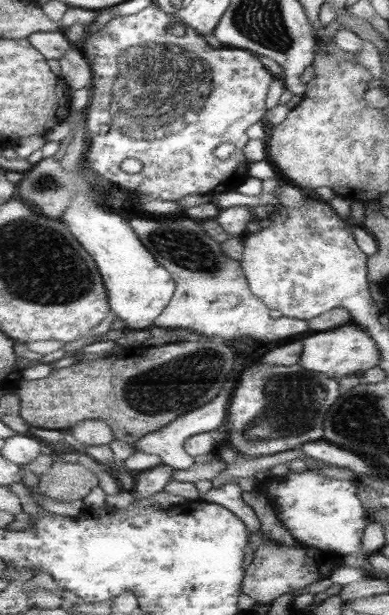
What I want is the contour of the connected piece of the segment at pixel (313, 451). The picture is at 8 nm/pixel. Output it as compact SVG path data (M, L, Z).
M326 439L307 442L300 448L309 456L326 462L329 465L350 469L352 472L363 475L373 475L373 468L359 457L358 454L345 450L337 444L333 444Z

